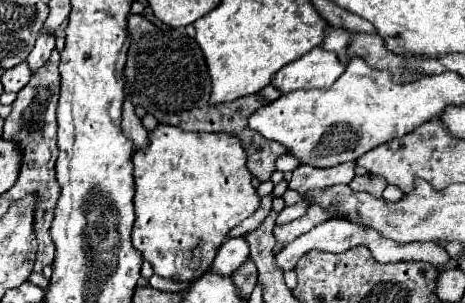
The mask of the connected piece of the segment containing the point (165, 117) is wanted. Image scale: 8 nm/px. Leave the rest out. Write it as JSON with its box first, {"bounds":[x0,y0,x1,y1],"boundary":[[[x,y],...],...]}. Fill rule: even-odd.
{"bounds":[124,16,286,180],"boundary":[[[128,16],[130,32],[130,50],[124,68],[126,92],[134,106],[142,106],[152,114],[160,124],[170,124],[180,130],[192,132],[224,132],[232,134],[242,142],[242,148],[248,154],[250,172],[260,180],[270,180],[270,174],[276,170],[274,162],[278,156],[286,154],[286,148],[264,138],[248,126],[248,116],[264,104],[258,96],[238,98],[234,102],[208,106],[210,98],[210,76],[206,70],[204,56],[194,38],[190,38],[180,28],[170,28],[164,32],[154,22],[144,16]]]}

